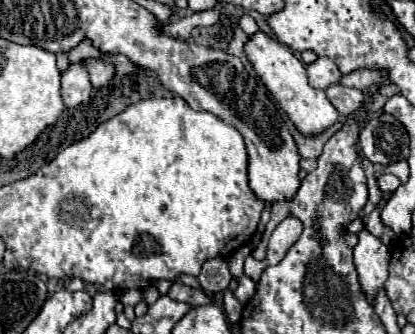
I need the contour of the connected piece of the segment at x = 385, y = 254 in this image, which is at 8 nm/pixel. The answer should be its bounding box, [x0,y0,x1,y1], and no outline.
[353,230,389,306]

